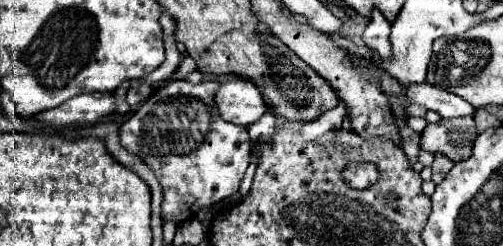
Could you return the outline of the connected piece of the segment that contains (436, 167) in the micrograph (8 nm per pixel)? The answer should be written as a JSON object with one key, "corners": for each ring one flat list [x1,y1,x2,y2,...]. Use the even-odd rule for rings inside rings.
{"corners":[[437,153,431,167,433,167,433,183,441,183,443,177,447,175,447,171,453,167,453,161,447,159,447,157,443,157,441,153]]}

